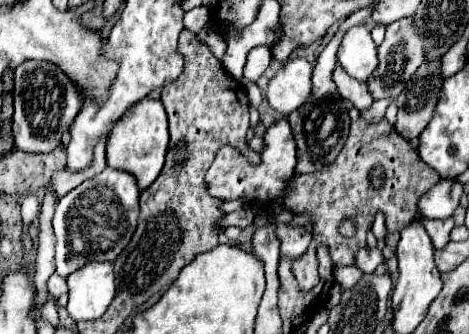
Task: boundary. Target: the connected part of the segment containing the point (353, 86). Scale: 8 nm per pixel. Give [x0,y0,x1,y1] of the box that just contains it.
[333,64,373,110]

